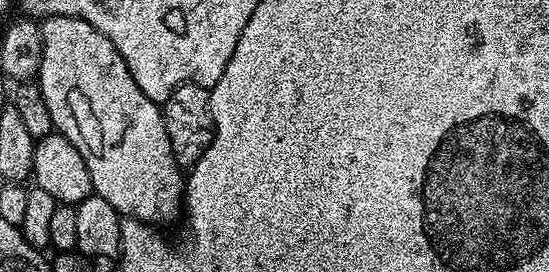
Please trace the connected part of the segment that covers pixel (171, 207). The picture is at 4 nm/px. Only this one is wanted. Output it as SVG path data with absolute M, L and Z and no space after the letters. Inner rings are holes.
M45 18L40 23L39 33L41 66L37 69L36 81L43 92L43 100L47 100L47 112L51 112L54 131L71 140L87 163L93 193L103 196L103 200L125 218L162 224L171 221L176 214L178 217L183 210L185 178L171 152L171 140L167 140L162 107L146 96L139 84L135 84L135 76L131 76L115 44L82 18Z

